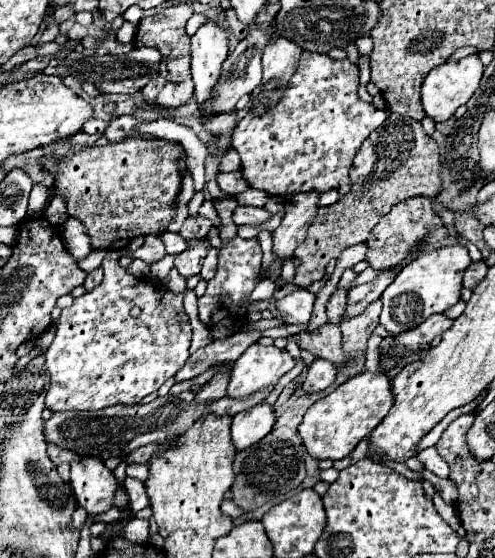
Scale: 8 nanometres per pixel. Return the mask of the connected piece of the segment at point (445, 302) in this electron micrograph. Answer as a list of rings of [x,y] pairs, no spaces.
[[[461,242],[447,244],[445,248],[431,250],[429,254],[421,254],[409,266],[405,266],[395,282],[387,286],[383,292],[383,312],[381,312],[381,326],[385,326],[393,336],[419,326],[425,318],[437,312],[445,312],[453,304],[459,302],[463,290],[463,272],[469,268],[471,258]]]

